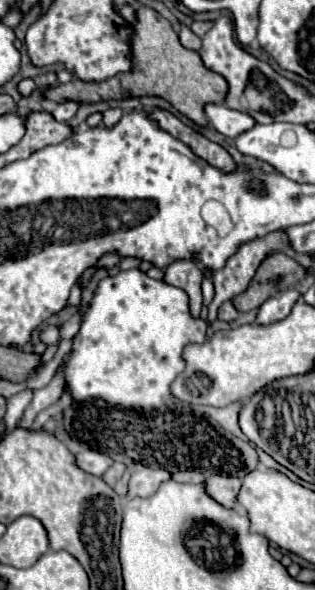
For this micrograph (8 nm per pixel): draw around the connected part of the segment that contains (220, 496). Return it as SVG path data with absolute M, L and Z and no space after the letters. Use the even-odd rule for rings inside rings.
M211 476L207 480L207 494L211 498L215 498L219 504L223 504L225 508L235 508L239 488L241 488L241 480L239 478Z

